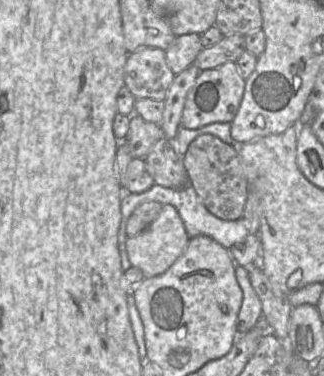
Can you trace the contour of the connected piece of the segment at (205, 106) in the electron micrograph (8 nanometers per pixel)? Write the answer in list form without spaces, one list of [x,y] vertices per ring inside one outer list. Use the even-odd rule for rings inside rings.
[[[226,62],[216,68],[201,70],[187,94],[182,126],[196,129],[211,123],[231,123],[242,101],[244,88],[245,79],[240,75],[236,62]]]

